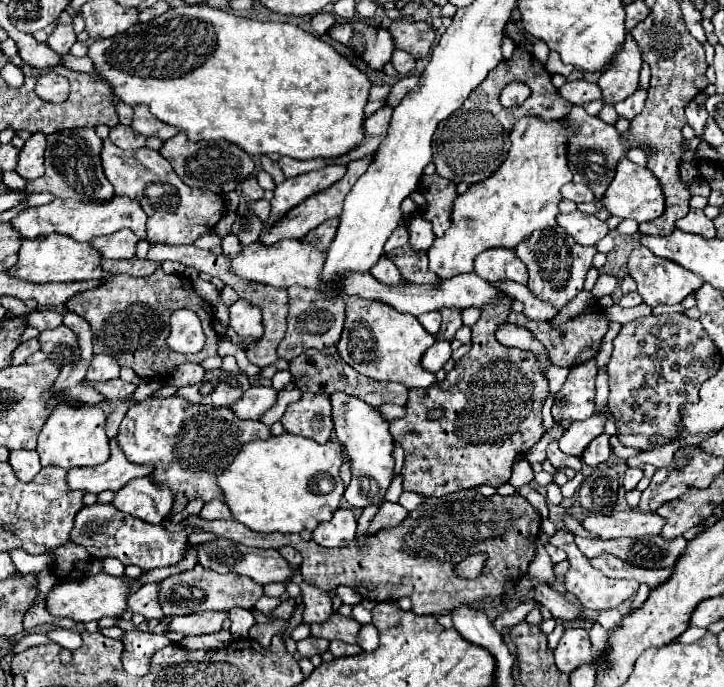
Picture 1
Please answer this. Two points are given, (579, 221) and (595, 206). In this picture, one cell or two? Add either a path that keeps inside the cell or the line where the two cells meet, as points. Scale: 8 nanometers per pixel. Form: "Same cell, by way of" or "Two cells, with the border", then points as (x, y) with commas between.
Two cells, with the border (578, 209), (581, 212), (591, 213), (593, 214), (593, 216), (597, 216), (599, 220), (606, 222)

